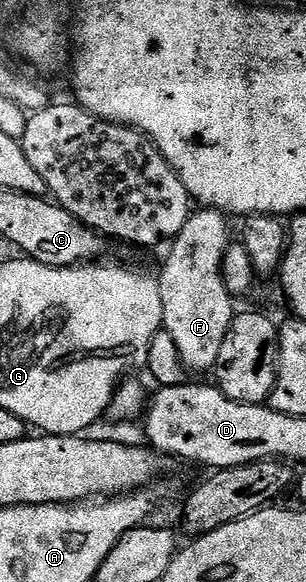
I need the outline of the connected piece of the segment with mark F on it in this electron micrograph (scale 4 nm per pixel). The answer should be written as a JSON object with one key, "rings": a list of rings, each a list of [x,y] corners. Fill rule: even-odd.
{"rings":[[[202,207],[197,211],[190,215],[187,226],[183,226],[181,233],[168,245],[169,257],[166,258],[161,276],[157,280],[163,302],[163,331],[175,338],[175,346],[179,346],[179,358],[190,373],[205,372],[208,368],[209,371],[216,369],[219,346],[223,346],[223,338],[227,338],[227,330],[235,315],[235,300],[230,296],[221,273],[223,258],[231,243],[230,217],[216,208]]]}

